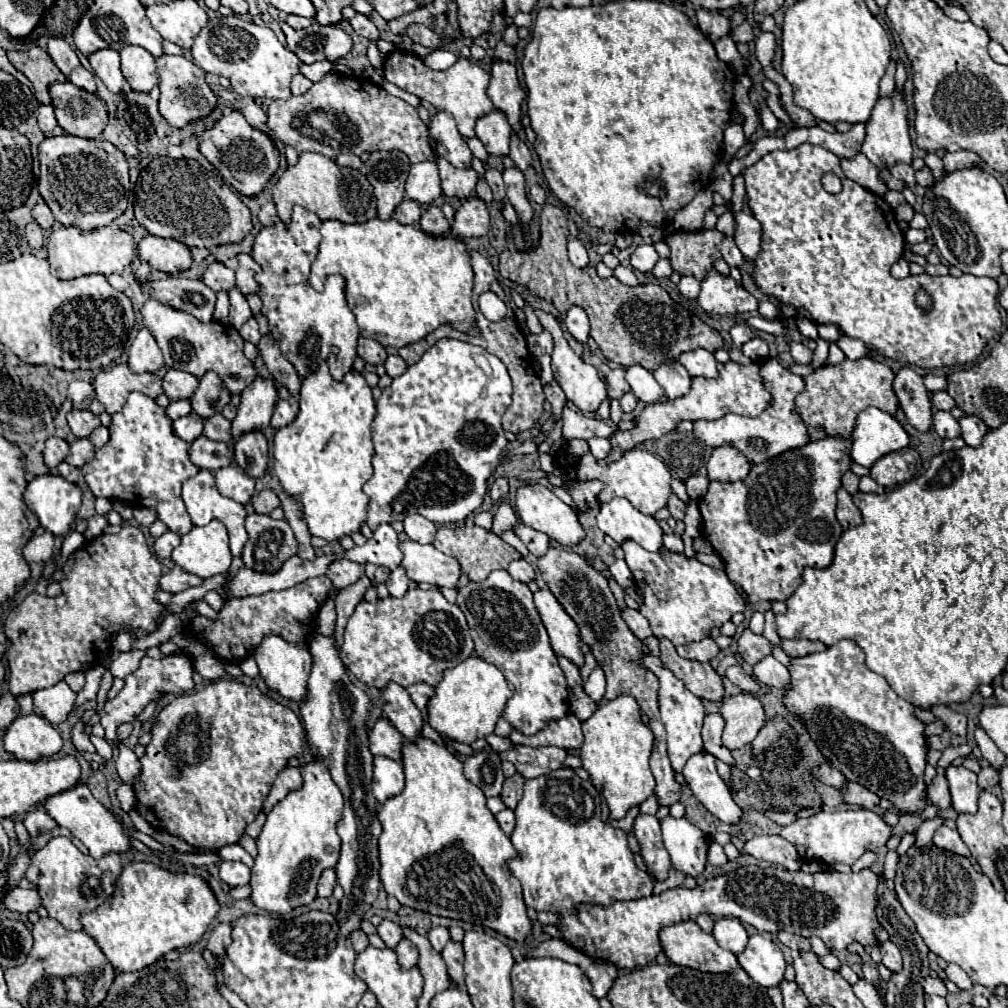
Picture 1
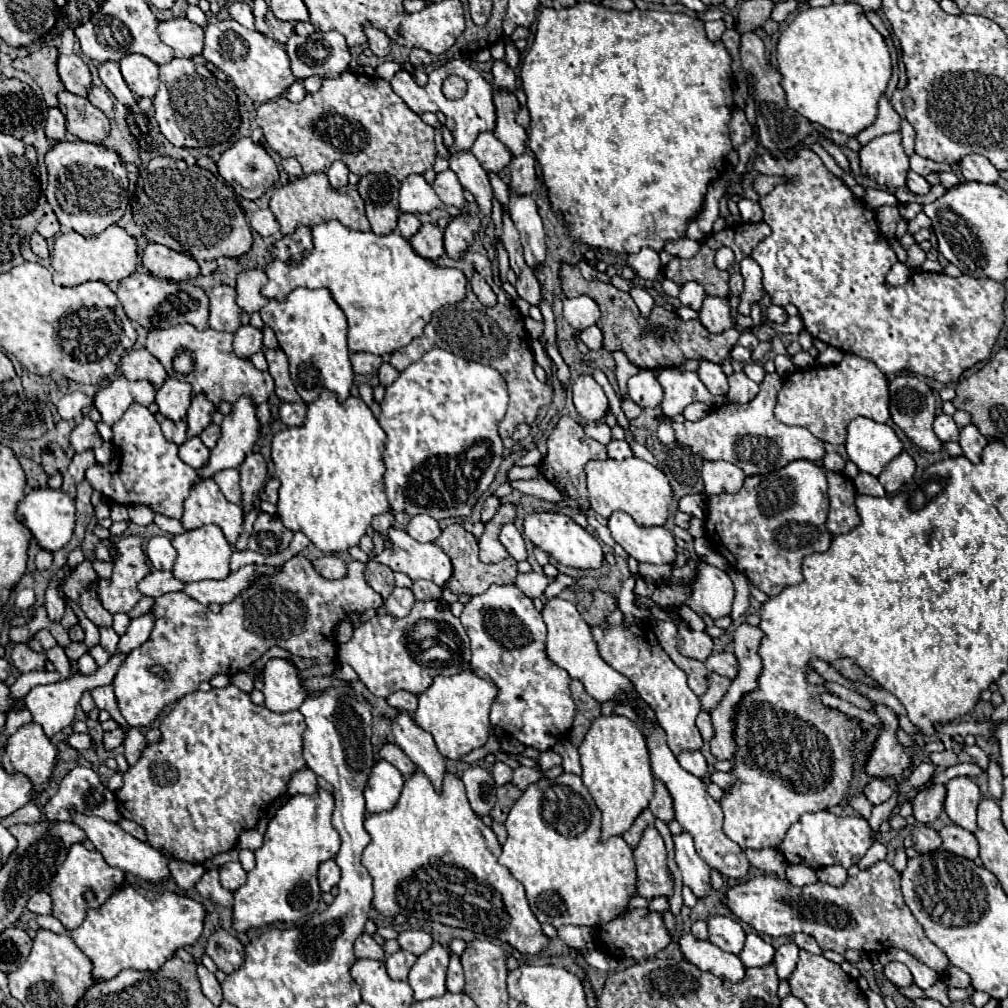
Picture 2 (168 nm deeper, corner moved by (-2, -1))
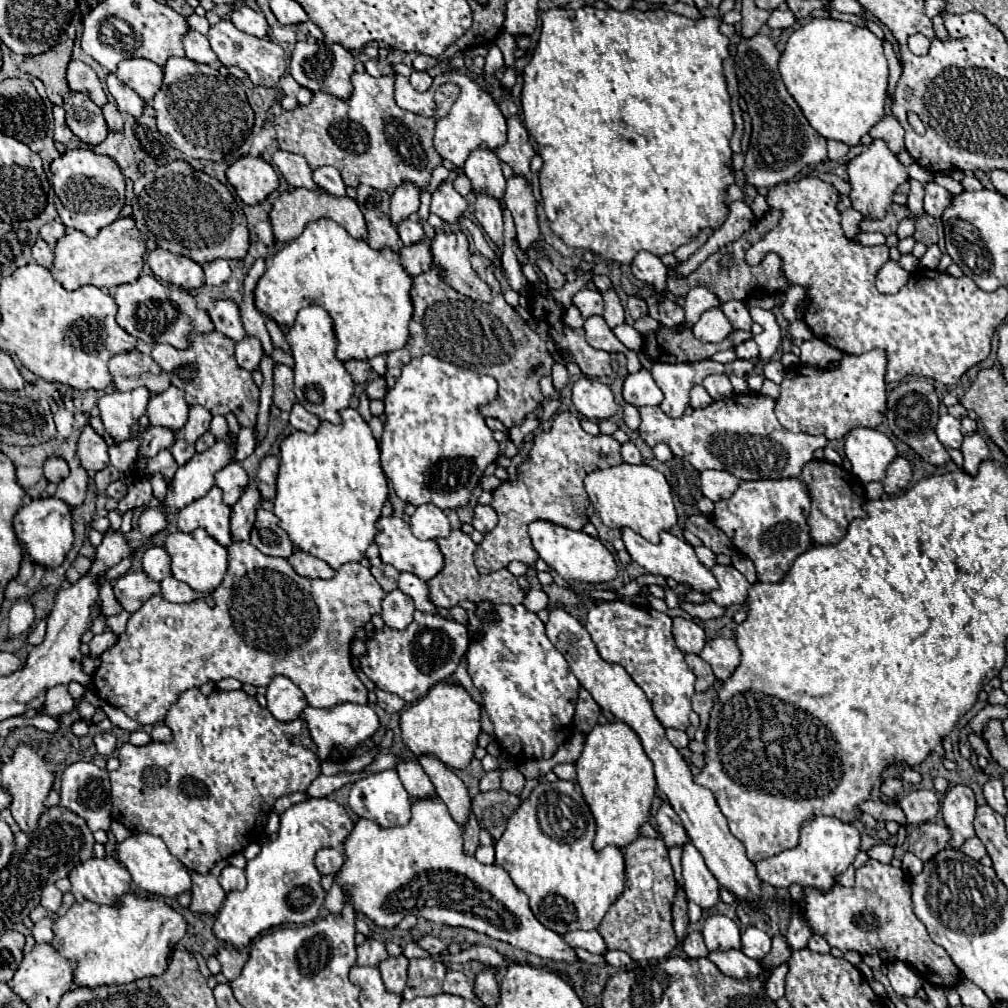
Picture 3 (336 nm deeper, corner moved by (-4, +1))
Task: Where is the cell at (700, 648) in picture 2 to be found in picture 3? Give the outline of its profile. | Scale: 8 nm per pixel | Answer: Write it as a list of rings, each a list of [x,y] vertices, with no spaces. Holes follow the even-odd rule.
[[[683,617],[673,619],[673,637],[683,653],[701,653],[707,641],[705,631],[697,623]]]

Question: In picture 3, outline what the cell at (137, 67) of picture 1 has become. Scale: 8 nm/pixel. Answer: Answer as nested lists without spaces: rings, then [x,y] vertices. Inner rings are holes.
[[[125,59],[119,63],[115,75],[145,101],[151,101],[163,85],[163,69],[147,59]]]

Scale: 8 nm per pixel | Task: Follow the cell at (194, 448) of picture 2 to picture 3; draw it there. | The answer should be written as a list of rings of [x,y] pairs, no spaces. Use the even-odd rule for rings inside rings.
[[[177,437],[175,443],[173,443],[173,447],[171,447],[171,455],[177,461],[177,465],[185,465],[195,455],[195,447],[189,445],[189,443],[185,443],[181,437]]]

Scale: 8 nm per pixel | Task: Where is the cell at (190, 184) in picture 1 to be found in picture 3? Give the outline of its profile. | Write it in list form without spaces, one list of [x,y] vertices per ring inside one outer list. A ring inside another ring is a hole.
[[[173,161],[135,181],[133,219],[137,229],[157,247],[185,255],[203,265],[213,259],[243,259],[249,249],[249,229],[235,197],[207,173],[195,171],[185,161]]]

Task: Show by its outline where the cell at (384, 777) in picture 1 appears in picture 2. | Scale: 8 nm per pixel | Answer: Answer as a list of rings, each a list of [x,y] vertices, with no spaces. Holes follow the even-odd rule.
[[[379,761],[373,767],[369,783],[365,787],[367,813],[379,813],[393,809],[403,787],[403,775],[387,761]]]

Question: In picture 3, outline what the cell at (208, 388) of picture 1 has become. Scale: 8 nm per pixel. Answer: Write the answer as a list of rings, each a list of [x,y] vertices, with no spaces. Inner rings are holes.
[[[193,405],[189,409],[189,419],[183,427],[183,437],[189,445],[193,445],[207,429],[209,429],[209,421],[211,421],[211,413],[201,407],[201,405]]]

